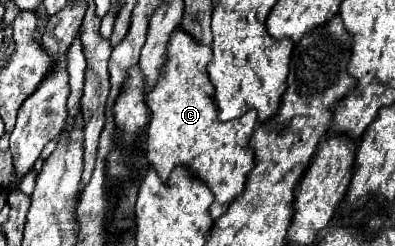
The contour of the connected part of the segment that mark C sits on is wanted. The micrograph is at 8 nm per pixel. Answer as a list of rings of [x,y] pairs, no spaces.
[[[178,27],[170,37],[166,71],[160,77],[154,91],[148,95],[146,105],[150,109],[150,127],[146,157],[150,165],[158,171],[162,179],[170,175],[176,165],[186,165],[210,185],[214,193],[214,203],[210,215],[216,219],[226,213],[228,205],[242,195],[246,189],[246,179],[256,165],[254,149],[248,145],[256,129],[258,115],[250,109],[246,115],[234,121],[220,121],[214,101],[214,85],[208,79],[206,65],[212,61],[212,47],[198,43],[188,31]]]

